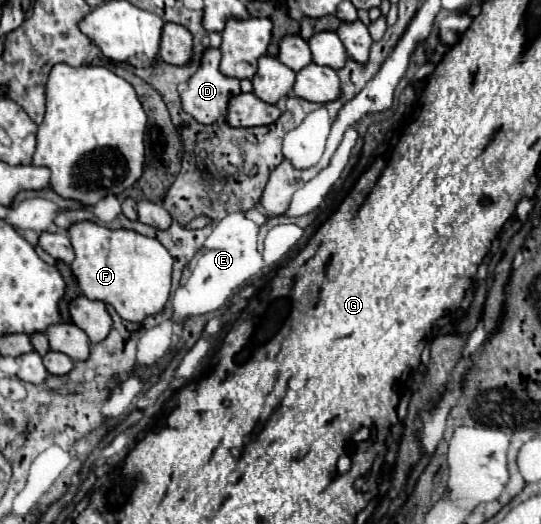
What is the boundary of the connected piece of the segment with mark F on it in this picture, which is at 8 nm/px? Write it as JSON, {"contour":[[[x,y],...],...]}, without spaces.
{"contour":[[[89,220],[71,224],[67,234],[75,252],[71,272],[87,298],[111,304],[129,322],[143,322],[147,316],[163,310],[171,290],[173,258],[159,240],[135,230],[109,230]]]}

